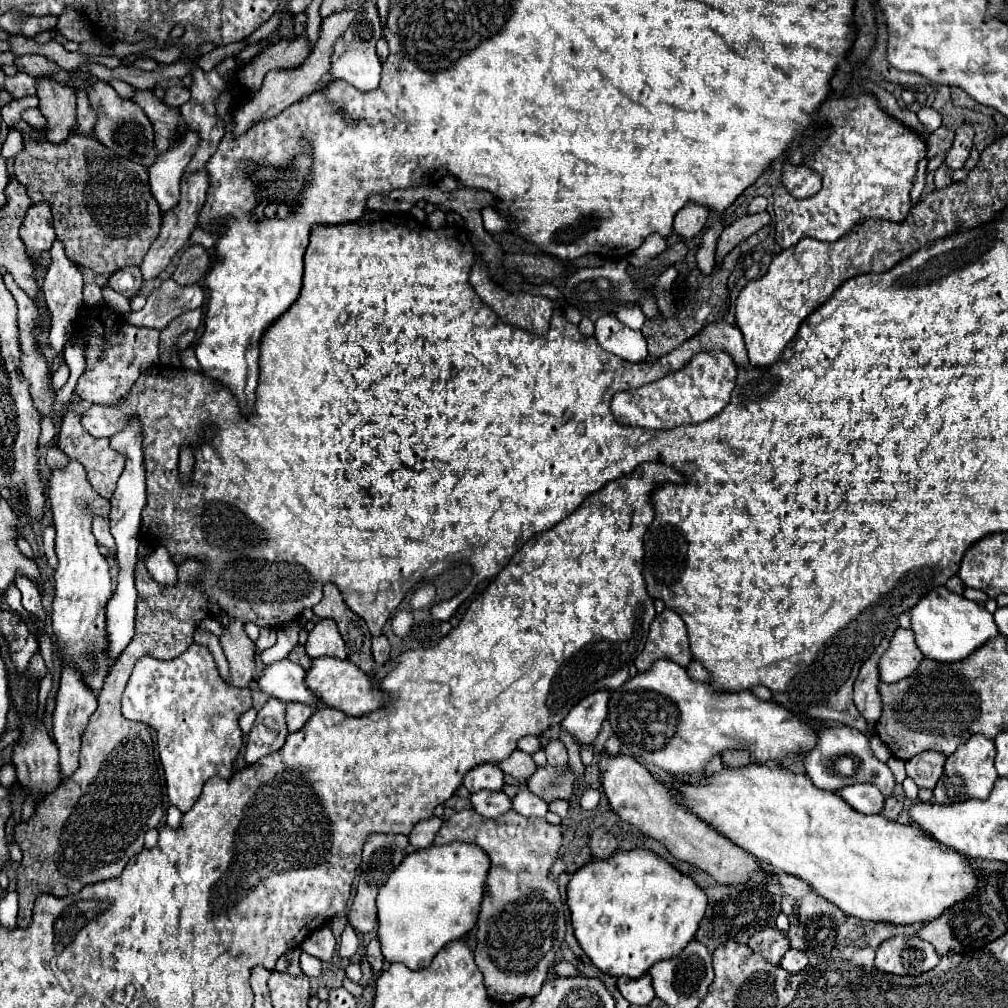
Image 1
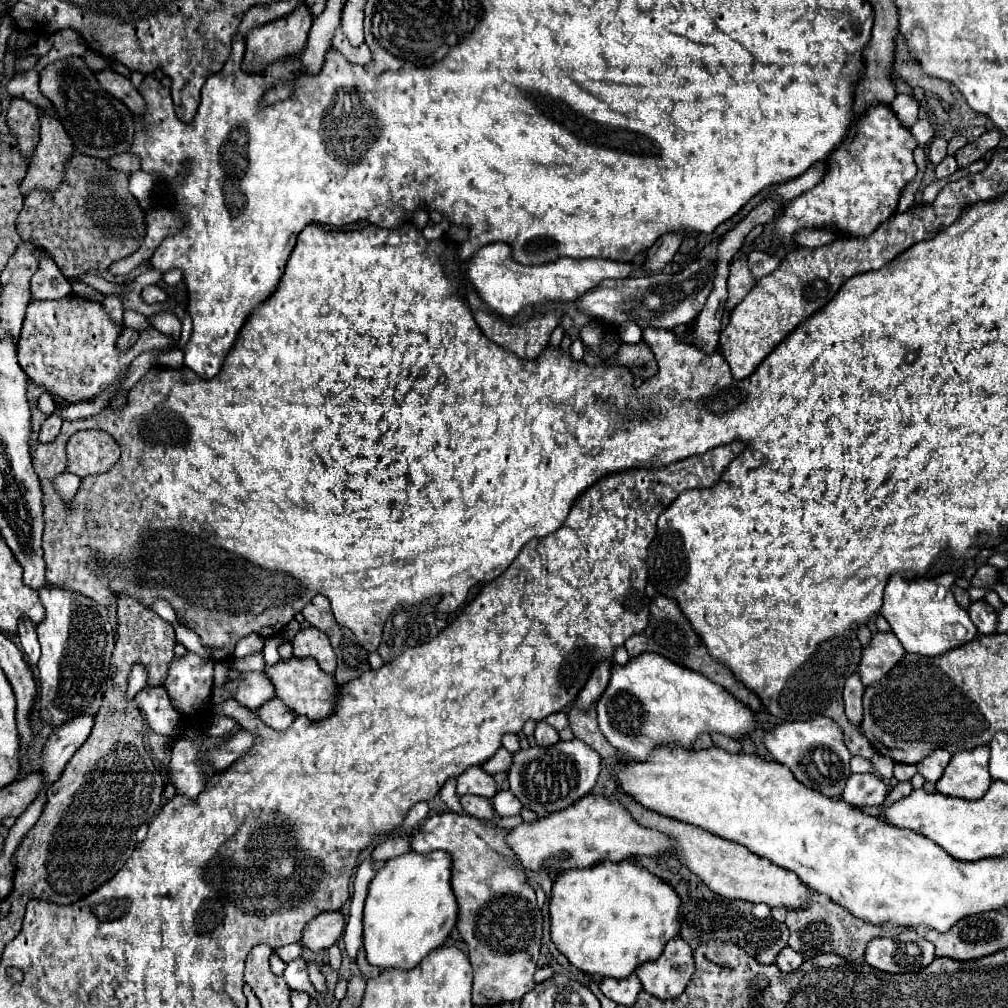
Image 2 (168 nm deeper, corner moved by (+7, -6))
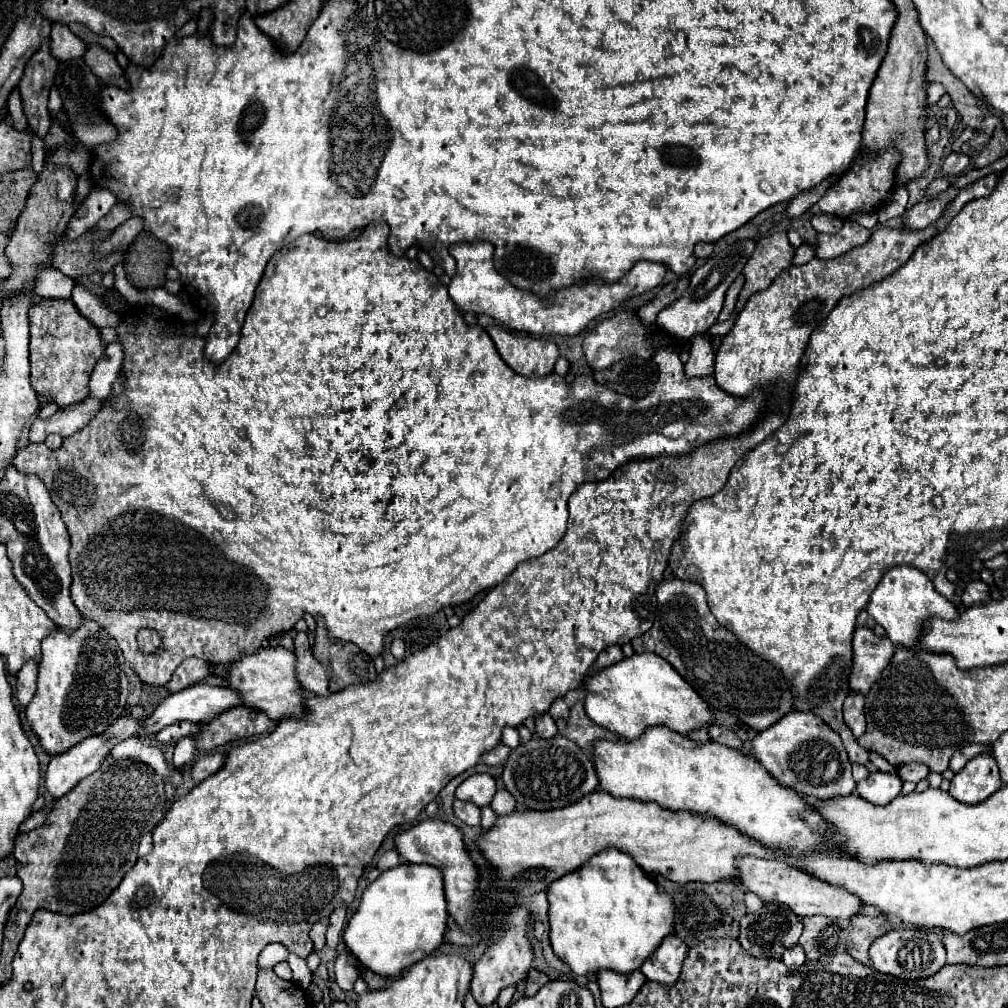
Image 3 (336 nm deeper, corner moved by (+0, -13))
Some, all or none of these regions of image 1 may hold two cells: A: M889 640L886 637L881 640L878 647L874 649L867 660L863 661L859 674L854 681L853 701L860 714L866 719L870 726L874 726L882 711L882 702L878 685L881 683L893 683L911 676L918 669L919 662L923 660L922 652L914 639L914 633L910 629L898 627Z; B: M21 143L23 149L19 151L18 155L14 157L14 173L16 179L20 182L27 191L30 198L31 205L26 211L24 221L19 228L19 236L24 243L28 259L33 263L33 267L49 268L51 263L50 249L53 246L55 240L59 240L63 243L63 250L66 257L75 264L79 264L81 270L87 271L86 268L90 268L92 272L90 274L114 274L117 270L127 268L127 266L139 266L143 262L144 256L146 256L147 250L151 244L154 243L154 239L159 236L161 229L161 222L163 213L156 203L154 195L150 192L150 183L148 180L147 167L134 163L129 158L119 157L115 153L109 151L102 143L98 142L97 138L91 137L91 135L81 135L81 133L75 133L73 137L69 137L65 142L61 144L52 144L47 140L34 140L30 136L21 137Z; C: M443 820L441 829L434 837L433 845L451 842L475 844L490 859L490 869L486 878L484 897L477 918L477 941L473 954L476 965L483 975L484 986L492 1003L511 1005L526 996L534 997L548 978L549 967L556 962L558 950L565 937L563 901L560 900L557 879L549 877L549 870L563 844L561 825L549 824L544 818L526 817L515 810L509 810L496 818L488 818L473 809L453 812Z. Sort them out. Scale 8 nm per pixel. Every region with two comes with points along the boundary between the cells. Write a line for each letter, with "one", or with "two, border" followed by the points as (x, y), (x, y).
A: two, border (889, 640), (887, 648), (877, 662), (878, 678), (881, 682)
B: two, border (31, 205), (45, 202), (49, 206), (54, 235), (57, 238)
C: one

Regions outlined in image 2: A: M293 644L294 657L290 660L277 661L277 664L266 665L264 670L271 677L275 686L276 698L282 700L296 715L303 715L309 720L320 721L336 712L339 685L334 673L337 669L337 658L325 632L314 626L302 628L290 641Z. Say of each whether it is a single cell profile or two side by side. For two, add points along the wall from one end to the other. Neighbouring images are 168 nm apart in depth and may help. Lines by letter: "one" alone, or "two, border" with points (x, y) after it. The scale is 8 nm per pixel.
A: two, border (294, 657), (310, 656), (325, 671), (333, 674)

